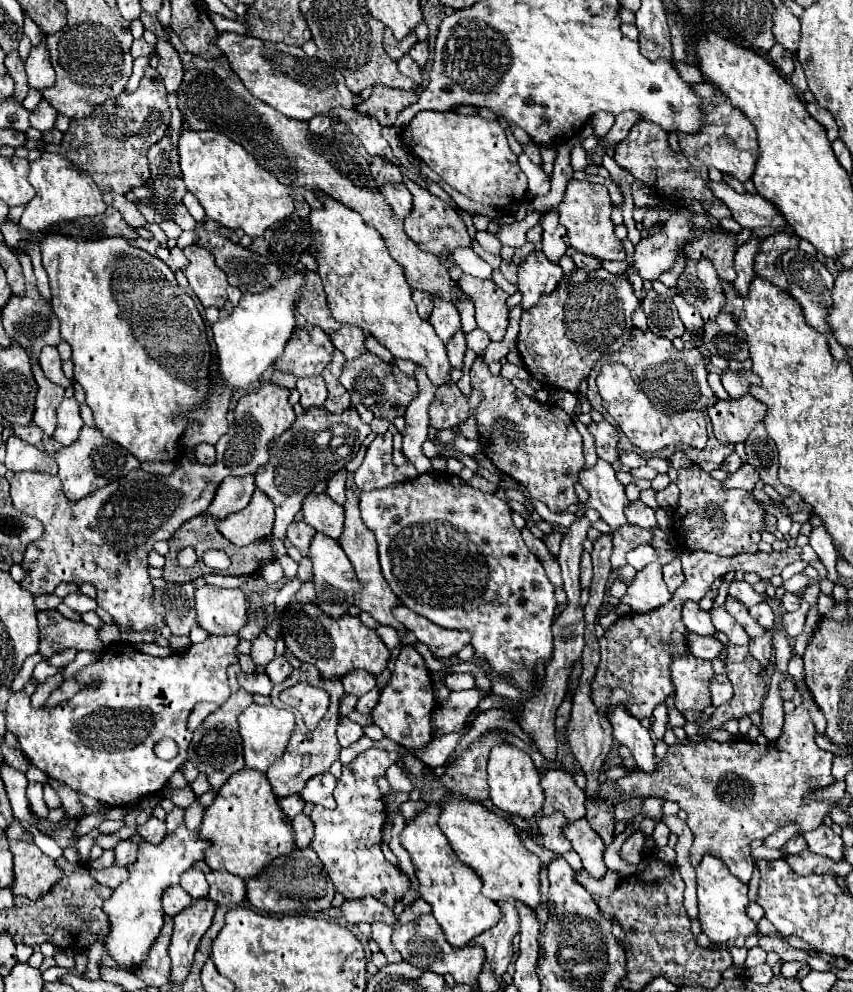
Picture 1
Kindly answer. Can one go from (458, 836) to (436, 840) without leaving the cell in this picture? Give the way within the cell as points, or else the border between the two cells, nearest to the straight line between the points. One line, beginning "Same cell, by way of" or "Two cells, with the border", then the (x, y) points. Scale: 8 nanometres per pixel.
Two cells, with the border (440, 804), (442, 812), (438, 821), (439, 828), (449, 839), (449, 844), (455, 851), (457, 858), (476, 872)

